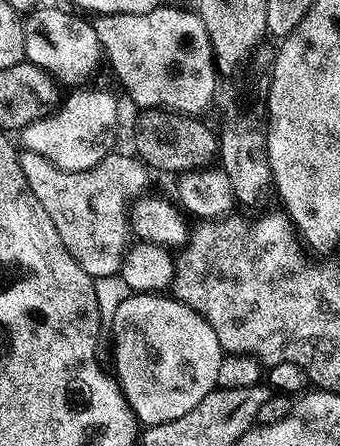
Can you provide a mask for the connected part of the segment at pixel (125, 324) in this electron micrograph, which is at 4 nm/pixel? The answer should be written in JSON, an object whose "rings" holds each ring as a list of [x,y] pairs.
{"rings":[[[134,292],[126,296],[128,298],[116,308],[115,319],[111,322],[111,338],[115,341],[114,377],[123,389],[136,422],[148,427],[177,420],[177,416],[185,416],[185,412],[197,408],[197,404],[201,404],[201,400],[216,389],[217,372],[225,351],[217,340],[217,332],[209,328],[206,320],[175,297]]]}

